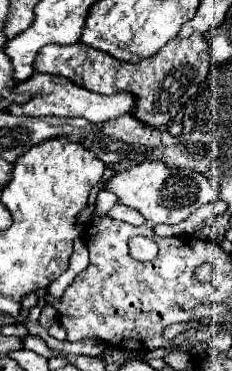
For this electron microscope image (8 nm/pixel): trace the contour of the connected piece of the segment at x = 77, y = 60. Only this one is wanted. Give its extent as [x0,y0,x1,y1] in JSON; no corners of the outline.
[35,34,211,128]

